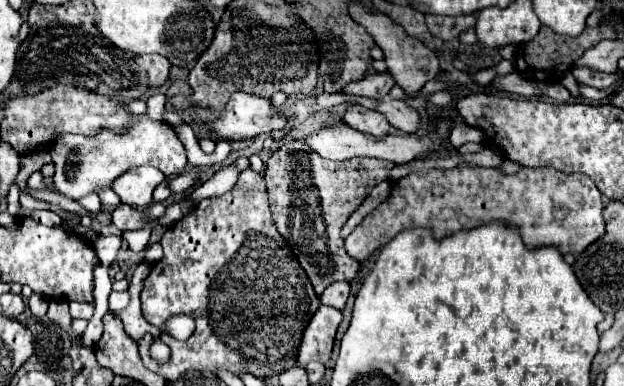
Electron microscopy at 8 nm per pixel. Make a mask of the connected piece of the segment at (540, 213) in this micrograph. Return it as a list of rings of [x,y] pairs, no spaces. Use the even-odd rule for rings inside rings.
[[[456,166],[448,170],[432,168],[428,172],[416,170],[406,178],[394,182],[392,192],[386,202],[382,202],[370,216],[366,216],[346,238],[346,252],[356,258],[358,262],[368,260],[368,256],[380,248],[382,244],[390,242],[398,232],[410,226],[430,226],[436,230],[436,238],[448,236],[456,230],[476,228],[490,220],[506,220],[508,224],[520,226],[522,240],[526,246],[550,246],[554,244],[562,254],[580,254],[592,242],[604,236],[606,222],[604,222],[604,202],[602,194],[592,178],[586,174],[564,174],[554,168],[520,168],[516,174],[504,174],[498,168],[470,168],[470,166]]]

